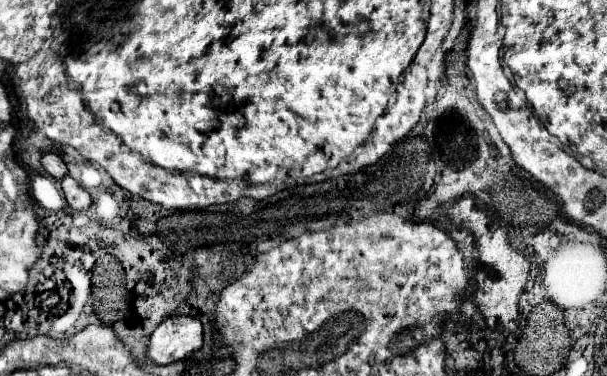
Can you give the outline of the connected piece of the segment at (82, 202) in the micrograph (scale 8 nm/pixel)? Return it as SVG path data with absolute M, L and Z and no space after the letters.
M66 176L62 180L62 190L64 190L64 198L70 204L70 208L74 208L78 212L84 212L92 206L92 196L74 178Z

